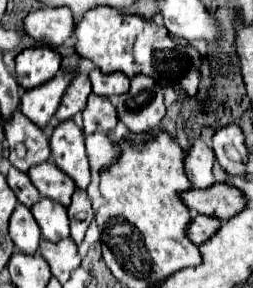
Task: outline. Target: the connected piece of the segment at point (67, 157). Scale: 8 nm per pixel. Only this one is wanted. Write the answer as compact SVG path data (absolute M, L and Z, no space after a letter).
M74 121L60 123L50 137L50 147L54 163L74 179L78 189L86 189L90 185L90 165L82 129L78 129Z

